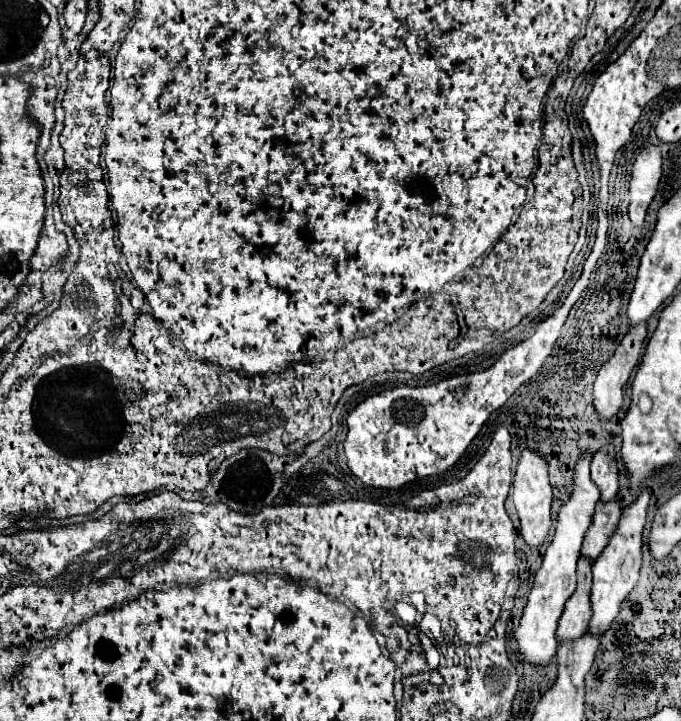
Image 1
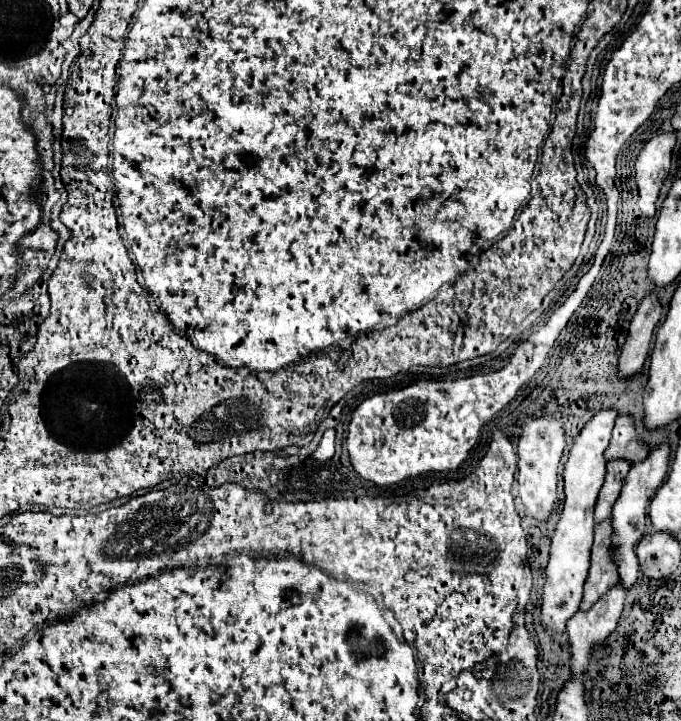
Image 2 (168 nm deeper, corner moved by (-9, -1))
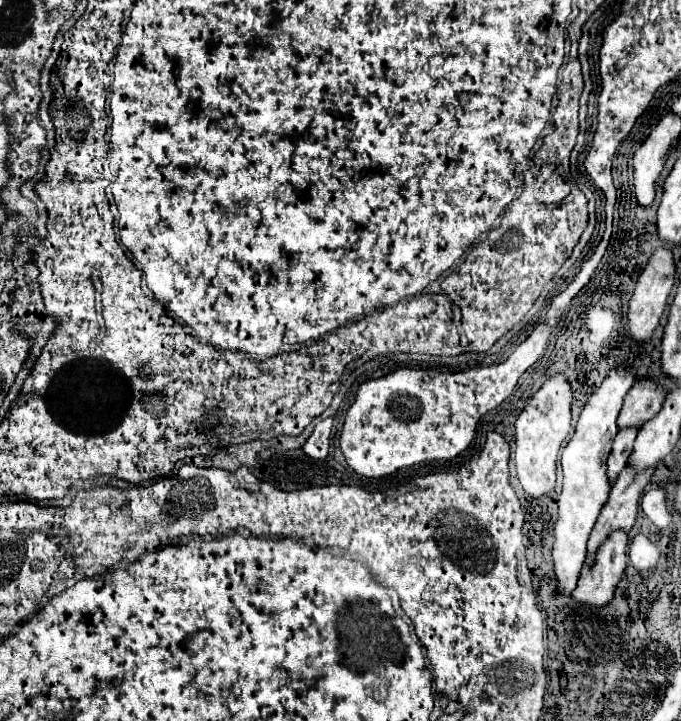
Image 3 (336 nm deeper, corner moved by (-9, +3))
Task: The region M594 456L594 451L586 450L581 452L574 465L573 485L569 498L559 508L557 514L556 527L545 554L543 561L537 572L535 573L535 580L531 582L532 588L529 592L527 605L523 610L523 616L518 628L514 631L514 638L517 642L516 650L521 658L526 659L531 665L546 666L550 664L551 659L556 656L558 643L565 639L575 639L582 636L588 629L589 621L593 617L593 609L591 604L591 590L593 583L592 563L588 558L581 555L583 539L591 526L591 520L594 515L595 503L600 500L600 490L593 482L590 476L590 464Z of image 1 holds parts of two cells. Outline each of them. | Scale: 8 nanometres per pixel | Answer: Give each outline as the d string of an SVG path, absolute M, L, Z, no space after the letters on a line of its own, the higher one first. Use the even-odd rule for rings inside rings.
M594 451L581 452L574 465L573 485L569 498L559 508L556 527L537 572L535 580L531 582L532 588L529 592L527 605L523 610L523 616L518 628L514 631L517 642L516 650L521 658L526 659L531 665L546 666L556 656L558 640L556 631L561 618L565 603L576 590L577 576L576 566L578 557L581 555L583 539L591 526L594 515L595 503L600 500L600 490L590 476L590 464Z
M580 555L576 566L577 585L573 595L565 603L559 619L556 638L558 642L582 636L593 617L591 590L593 583L592 563Z

